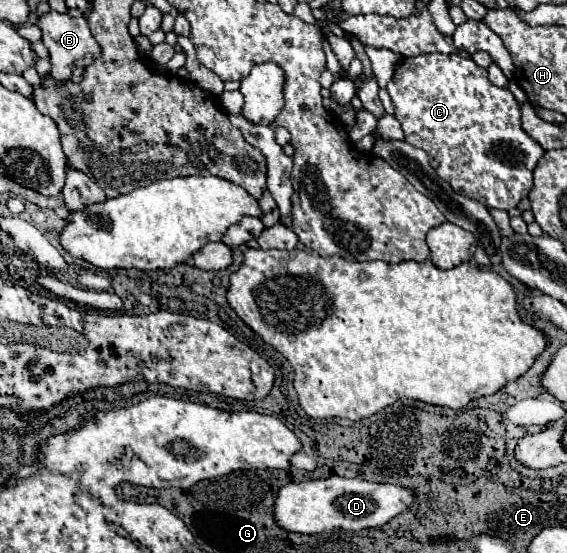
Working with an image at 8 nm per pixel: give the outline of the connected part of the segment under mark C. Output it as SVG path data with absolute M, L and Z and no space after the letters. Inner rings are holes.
M428 53L404 59L392 81L388 93L394 103L394 117L400 121L406 141L418 149L424 149L430 157L430 165L436 173L452 185L456 193L464 193L490 209L508 211L528 197L534 181L532 173L546 153L520 125L520 105L508 87L496 87L488 81L488 71L478 67L472 59L464 59L456 53Z

